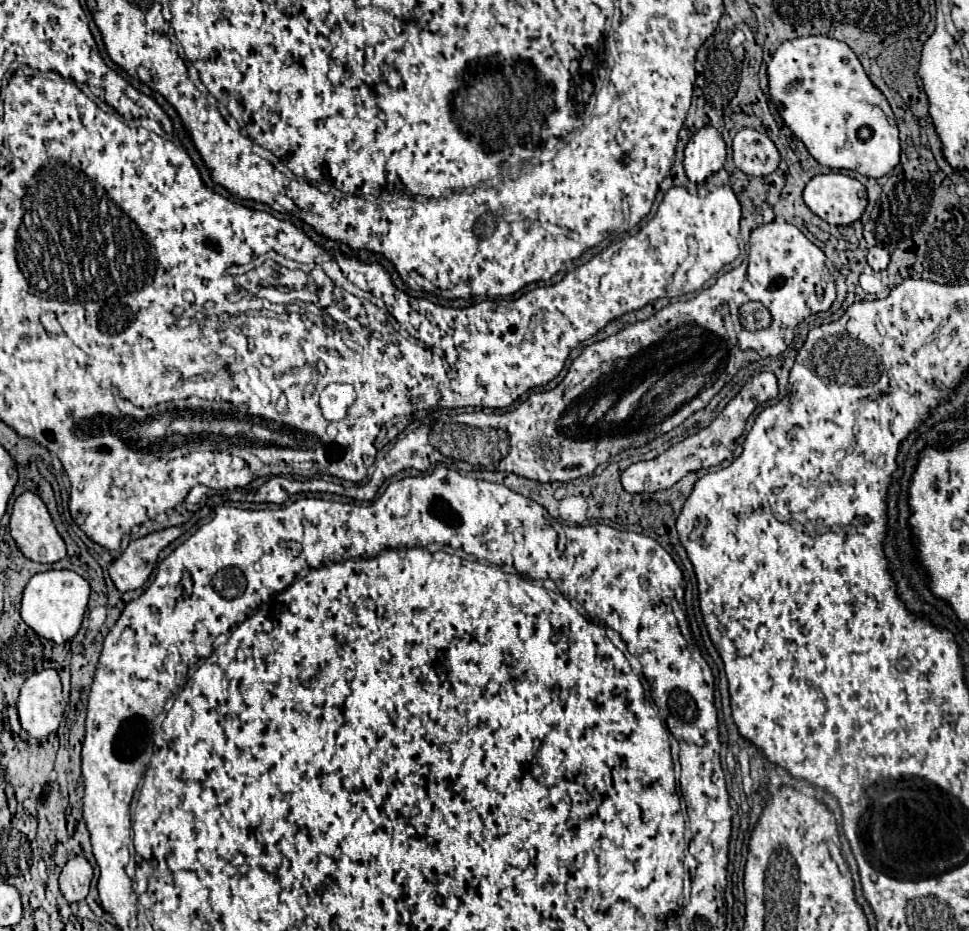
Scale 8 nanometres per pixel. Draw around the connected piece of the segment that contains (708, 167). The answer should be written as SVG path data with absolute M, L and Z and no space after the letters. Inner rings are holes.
M704 125L690 137L684 151L684 169L692 183L704 183L706 177L724 167L724 161L726 143L712 125Z

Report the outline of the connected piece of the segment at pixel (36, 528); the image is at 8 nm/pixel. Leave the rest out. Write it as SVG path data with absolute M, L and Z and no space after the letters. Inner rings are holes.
M30 491L22 493L14 501L12 515L10 515L10 535L12 535L18 551L22 551L22 555L26 559L30 559L30 561L36 561L36 563L56 563L56 561L66 557L66 545L64 545L62 537L58 535L44 501L38 495L30 493Z

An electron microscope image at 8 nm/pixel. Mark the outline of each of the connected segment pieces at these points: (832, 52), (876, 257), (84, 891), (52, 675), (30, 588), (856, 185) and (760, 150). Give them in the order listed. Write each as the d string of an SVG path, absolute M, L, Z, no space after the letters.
M824 35L784 41L768 63L768 87L782 121L822 167L850 169L866 177L884 177L898 165L900 141L894 113L882 91L868 79L856 53L846 43Z
M872 247L872 249L868 251L866 259L868 259L868 265L870 265L874 271L882 271L882 269L886 269L888 263L890 263L890 253L888 253L886 249L882 249L882 247Z
M84 857L70 859L60 873L60 891L66 901L76 903L88 895L92 881L92 865Z
M44 669L26 679L18 697L18 715L22 729L30 737L54 733L64 717L64 697L60 677L54 669Z
M44 571L36 573L22 593L22 607L20 617L28 627L32 627L40 637L46 637L54 643L66 643L70 641L82 623L86 605L90 597L88 581L84 581L74 571Z
M816 175L804 189L804 201L820 219L830 225L850 225L858 221L868 205L866 187L848 175Z
M742 129L736 133L732 143L732 159L740 171L754 177L774 173L780 163L776 145L768 135L762 135L756 129Z

